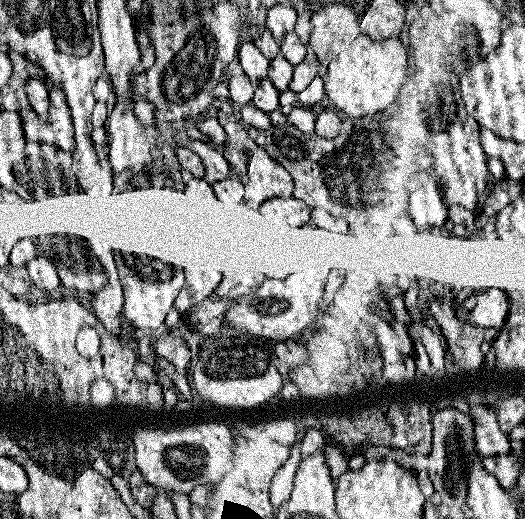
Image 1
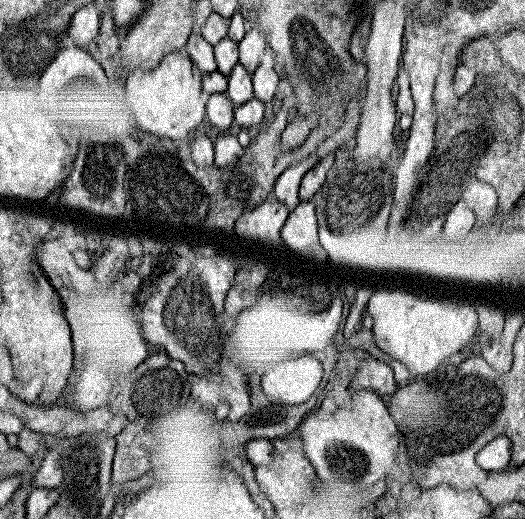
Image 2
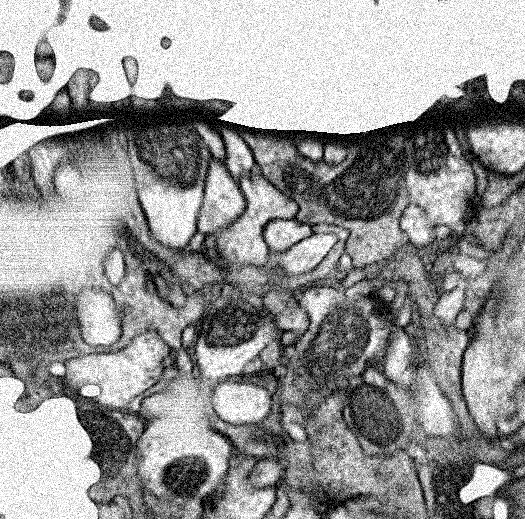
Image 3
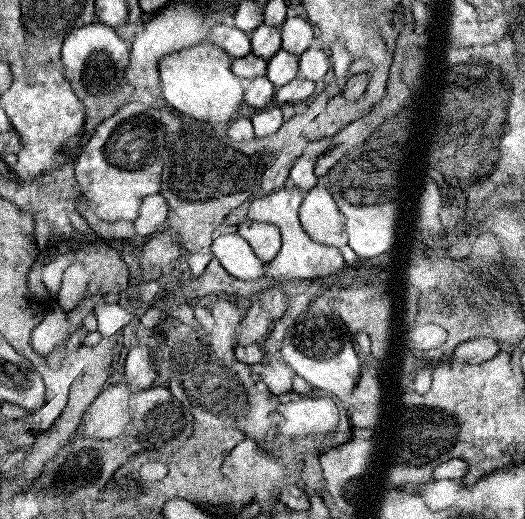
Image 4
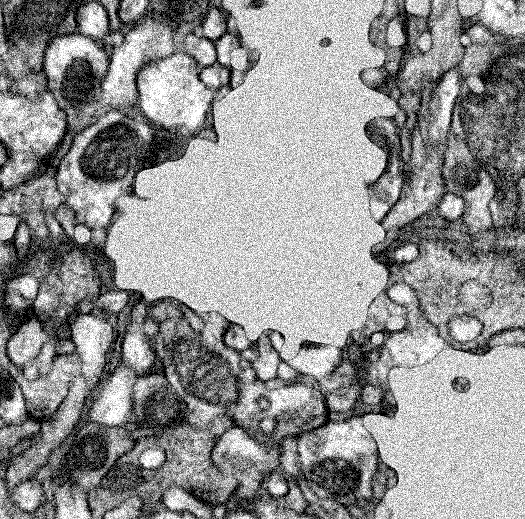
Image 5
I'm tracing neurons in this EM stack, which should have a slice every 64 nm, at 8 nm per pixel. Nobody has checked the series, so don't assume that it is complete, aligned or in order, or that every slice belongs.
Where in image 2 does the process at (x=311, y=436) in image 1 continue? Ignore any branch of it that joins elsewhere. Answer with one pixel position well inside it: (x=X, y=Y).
(x=244, y=471)

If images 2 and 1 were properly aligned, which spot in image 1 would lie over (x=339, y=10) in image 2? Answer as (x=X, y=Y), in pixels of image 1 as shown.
(x=165, y=19)

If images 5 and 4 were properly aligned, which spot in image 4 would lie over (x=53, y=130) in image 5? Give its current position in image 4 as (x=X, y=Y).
(x=72, y=120)

